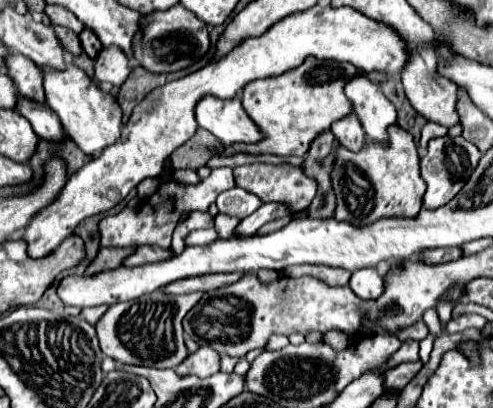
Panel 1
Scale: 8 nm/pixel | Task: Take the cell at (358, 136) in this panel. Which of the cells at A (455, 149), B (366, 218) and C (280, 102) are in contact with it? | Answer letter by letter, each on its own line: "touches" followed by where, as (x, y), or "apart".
A: apart
B: touches (352, 150)
C: touches (339, 120)

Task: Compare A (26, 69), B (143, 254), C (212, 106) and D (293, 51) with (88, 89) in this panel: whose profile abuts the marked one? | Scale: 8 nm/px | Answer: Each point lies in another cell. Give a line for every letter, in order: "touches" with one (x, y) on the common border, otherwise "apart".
A: touches (43, 85)
B: apart
C: apart
D: touches (112, 143)

